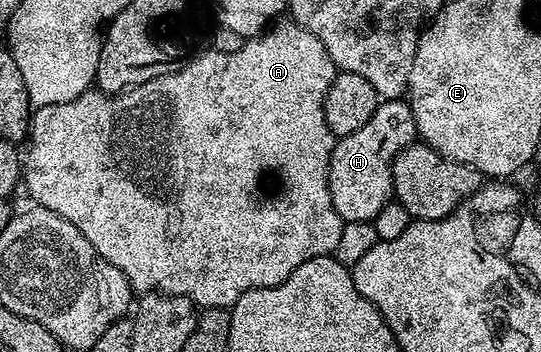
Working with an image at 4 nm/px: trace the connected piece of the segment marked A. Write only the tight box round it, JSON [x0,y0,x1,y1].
[23,20,343,308]

